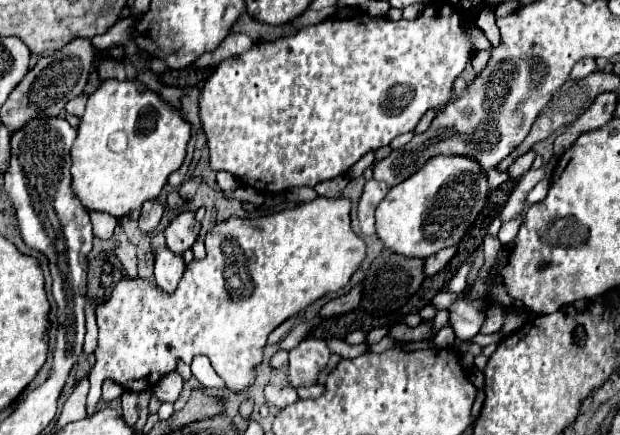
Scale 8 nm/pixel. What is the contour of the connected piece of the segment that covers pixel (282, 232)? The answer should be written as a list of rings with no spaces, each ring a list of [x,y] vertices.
[[[316,197],[314,201],[268,217],[252,221],[230,217],[216,223],[206,235],[206,259],[194,261],[186,267],[184,277],[172,295],[164,295],[156,285],[142,279],[122,279],[114,287],[110,301],[96,309],[100,333],[98,347],[94,351],[96,365],[88,375],[88,415],[96,411],[94,407],[100,399],[100,387],[106,379],[116,381],[128,391],[152,389],[158,377],[174,371],[181,360],[176,347],[198,347],[198,353],[210,357],[214,371],[230,389],[238,391],[250,385],[255,381],[254,367],[262,361],[260,357],[268,335],[316,299],[346,287],[354,271],[362,265],[366,243],[352,231],[350,209],[352,201],[348,197]]]

